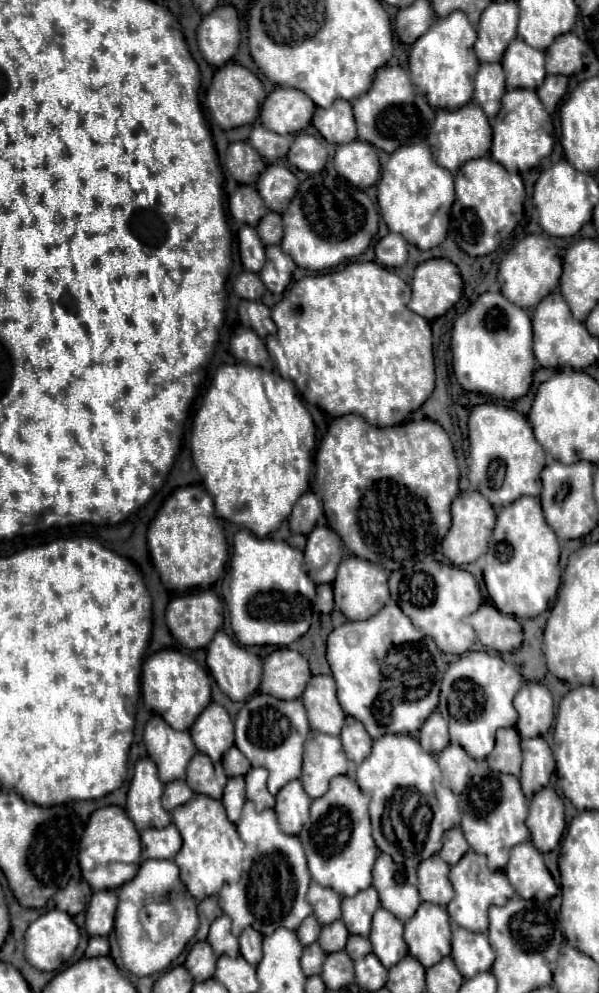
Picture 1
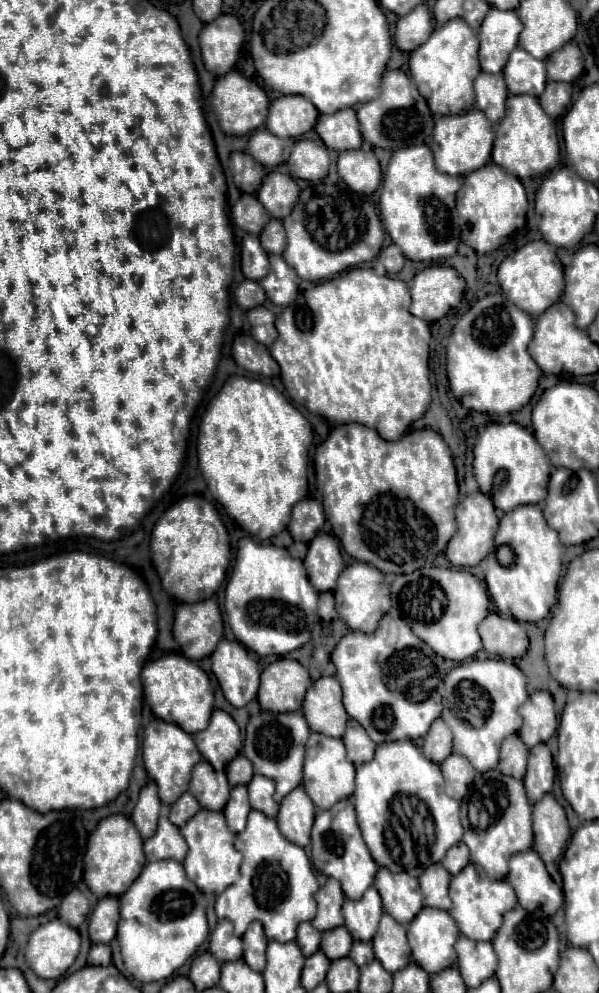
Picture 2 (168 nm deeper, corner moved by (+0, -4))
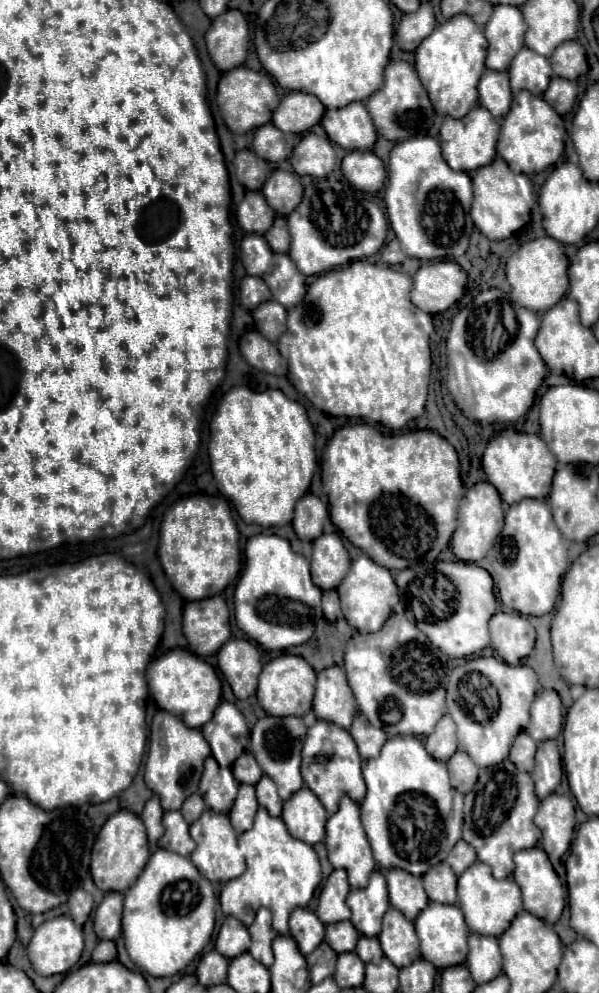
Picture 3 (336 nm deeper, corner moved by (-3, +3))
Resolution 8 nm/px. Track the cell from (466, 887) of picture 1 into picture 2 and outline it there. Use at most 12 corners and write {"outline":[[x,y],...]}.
{"outline":[[477,863],[451,879],[461,935],[491,941],[517,903]]}

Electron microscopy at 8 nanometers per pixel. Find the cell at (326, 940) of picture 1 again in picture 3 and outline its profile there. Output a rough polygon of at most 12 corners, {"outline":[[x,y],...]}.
{"outline":[[328,924],[326,942],[334,952],[352,952],[358,942],[354,924]]}

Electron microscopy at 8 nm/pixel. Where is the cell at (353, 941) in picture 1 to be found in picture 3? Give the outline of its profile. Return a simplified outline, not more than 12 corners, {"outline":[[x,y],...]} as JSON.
{"outline":[[362,936],[356,954],[362,962],[382,960],[378,938]]}

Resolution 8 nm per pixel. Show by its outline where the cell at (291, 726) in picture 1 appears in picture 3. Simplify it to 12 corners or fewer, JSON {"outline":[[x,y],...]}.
{"outline":[[264,716],[250,750],[282,800],[304,786],[304,720]]}

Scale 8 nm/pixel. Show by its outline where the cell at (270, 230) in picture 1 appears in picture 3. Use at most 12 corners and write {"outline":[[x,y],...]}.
{"outline":[[278,216],[264,234],[274,252],[286,254],[290,234],[286,218]]}

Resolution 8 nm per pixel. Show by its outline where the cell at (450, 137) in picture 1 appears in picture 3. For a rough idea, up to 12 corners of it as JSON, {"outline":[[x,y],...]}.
{"outline":[[486,108],[444,118],[442,156],[474,172],[496,156],[500,124]]}

